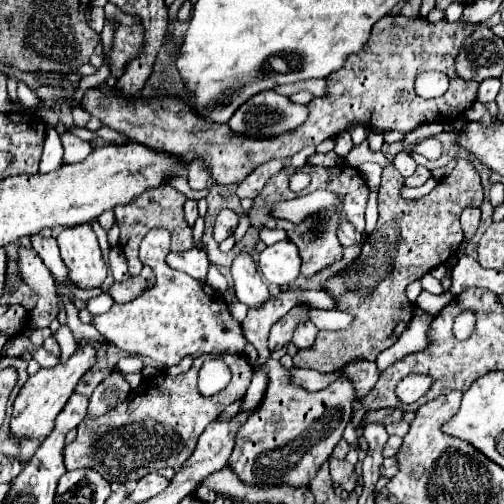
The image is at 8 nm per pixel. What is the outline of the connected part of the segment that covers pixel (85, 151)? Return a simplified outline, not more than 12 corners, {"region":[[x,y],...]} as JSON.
{"region":[[62,133],[64,165],[82,161],[92,151],[88,141]]}

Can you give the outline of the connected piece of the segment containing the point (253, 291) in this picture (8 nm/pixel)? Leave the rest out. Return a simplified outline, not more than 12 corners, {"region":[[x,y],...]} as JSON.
{"region":[[248,253],[234,259],[236,297],[248,307],[270,299]]}

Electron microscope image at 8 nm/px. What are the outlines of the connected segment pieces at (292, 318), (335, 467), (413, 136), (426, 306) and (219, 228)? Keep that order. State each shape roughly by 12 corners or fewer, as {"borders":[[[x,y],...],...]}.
{"borders":[[[294,307],[270,329],[268,349],[288,345],[308,307]],[[330,461],[332,479],[348,493],[356,487],[356,467]],[[440,121],[426,123],[407,133],[402,142],[434,137],[443,132]],[[426,290],[416,304],[427,313],[437,315],[452,300],[450,291],[433,295]],[[222,209],[214,225],[214,241],[222,243],[234,233],[238,215]]]}

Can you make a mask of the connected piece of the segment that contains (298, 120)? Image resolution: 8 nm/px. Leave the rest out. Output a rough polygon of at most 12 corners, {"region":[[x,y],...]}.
{"region":[[276,91],[254,95],[232,115],[230,129],[270,139],[308,117]]}

